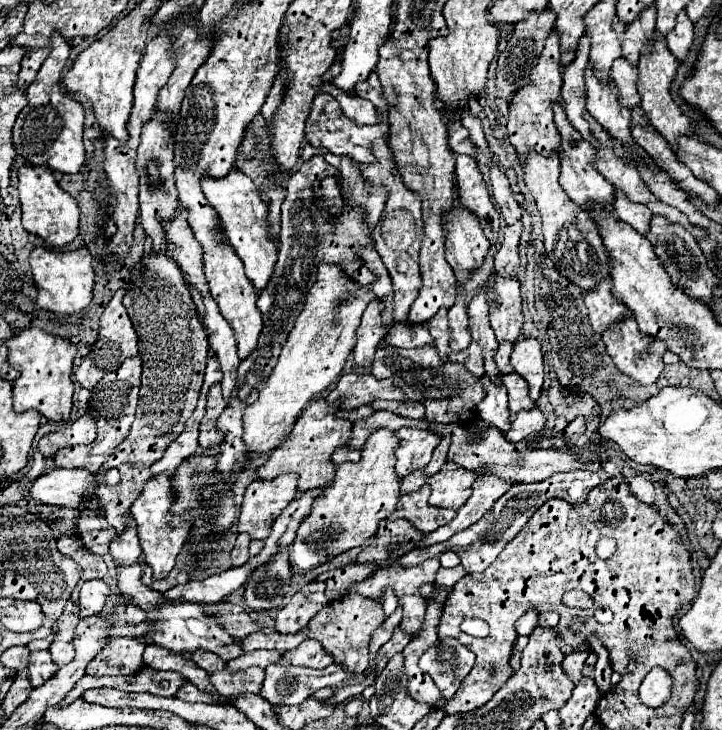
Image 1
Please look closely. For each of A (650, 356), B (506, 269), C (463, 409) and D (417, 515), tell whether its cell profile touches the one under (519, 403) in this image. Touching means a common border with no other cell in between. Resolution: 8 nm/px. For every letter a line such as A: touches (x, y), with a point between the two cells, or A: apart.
A: apart
B: apart
C: apart
D: apart

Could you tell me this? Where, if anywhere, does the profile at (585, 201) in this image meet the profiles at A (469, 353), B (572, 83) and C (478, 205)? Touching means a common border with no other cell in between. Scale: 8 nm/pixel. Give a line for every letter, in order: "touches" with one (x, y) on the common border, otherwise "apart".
A: apart
B: touches (575, 128)
C: apart

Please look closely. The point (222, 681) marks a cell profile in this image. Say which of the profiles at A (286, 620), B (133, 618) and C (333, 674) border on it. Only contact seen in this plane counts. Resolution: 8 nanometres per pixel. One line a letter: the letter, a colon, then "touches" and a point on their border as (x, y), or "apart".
A: apart
B: apart
C: touches (263, 681)

